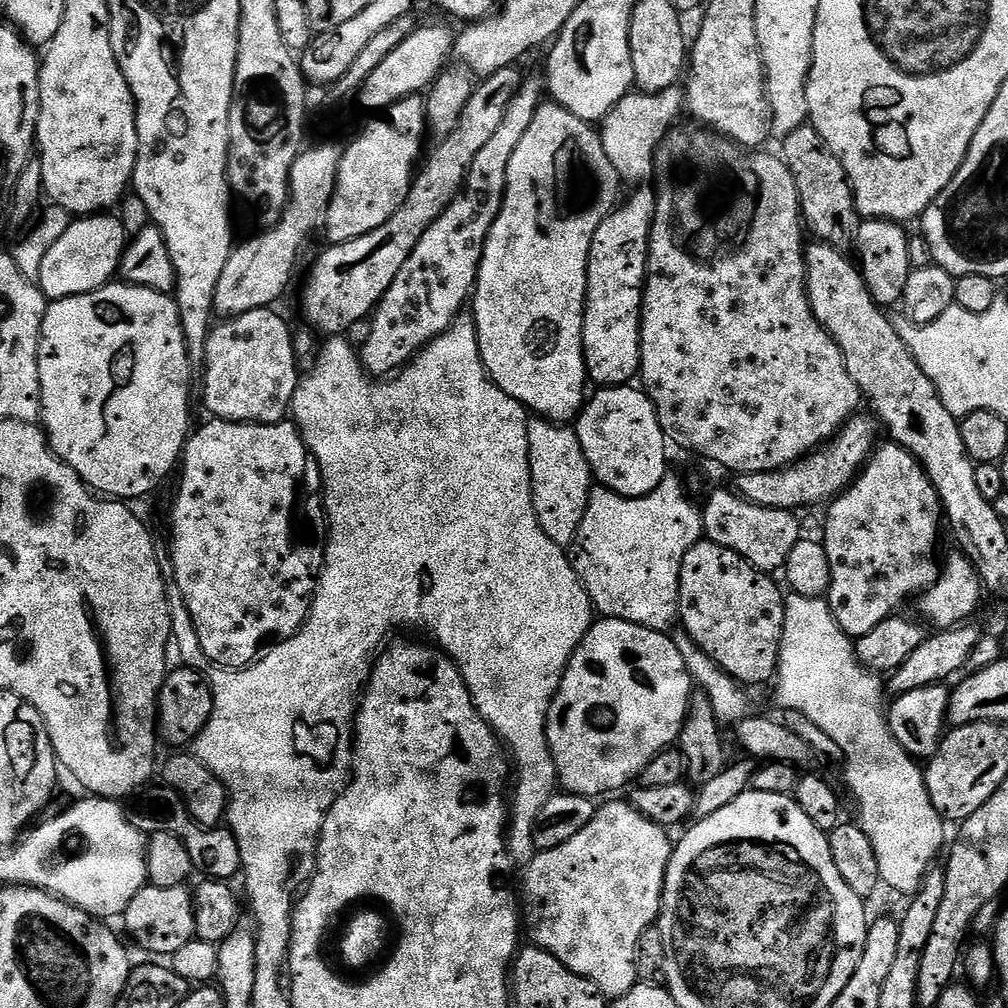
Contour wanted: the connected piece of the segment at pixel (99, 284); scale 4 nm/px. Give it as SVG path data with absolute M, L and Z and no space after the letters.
M97 214L73 219L62 238L46 253L38 281L40 293L51 302L90 294L104 287L119 273L120 259L129 243L130 233L124 228L119 215Z

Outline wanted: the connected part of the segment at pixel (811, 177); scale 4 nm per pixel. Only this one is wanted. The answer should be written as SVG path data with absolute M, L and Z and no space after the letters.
M811 123L804 124L790 135L783 137L782 144L784 144L784 152L782 151L784 165L788 167L798 186L803 223L810 232L812 227L812 232L816 235L813 237L817 241L832 244L841 250L851 249L854 236L850 228L848 232L848 224L859 225L862 217L856 210L856 199L842 162L838 162L834 150L830 150L830 146L822 142L822 134L818 134L818 130L814 130Z

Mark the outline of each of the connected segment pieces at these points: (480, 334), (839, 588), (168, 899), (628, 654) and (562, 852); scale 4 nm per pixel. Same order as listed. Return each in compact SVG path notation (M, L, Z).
M544 102L534 114L534 122L530 122L530 130L526 130L522 142L518 142L518 150L514 150L514 158L510 158L510 170L506 174L506 182L508 189L504 192L504 204L500 208L500 217L494 222L484 243L484 253L476 275L476 286L470 297L470 315L476 322L478 350L482 354L482 362L488 372L488 377L503 392L510 394L510 398L514 398L523 408L528 409L529 413L553 422L572 422L580 415L586 403L584 384L589 383L582 338L584 303L588 300L588 255L591 252L591 242L595 232L602 226L603 220L617 207L616 199L620 196L622 177L620 171L612 164L612 159L606 154L599 131L589 121L570 114L570 110L566 110L561 104Z
M891 442L881 443L879 447L873 451L868 457L866 463L856 473L856 479L827 505L828 517L824 520L824 536L822 535L822 543L826 550L826 558L830 566L830 586L826 593L826 599L830 610L834 614L834 618L838 622L838 626L842 626L842 630L847 636L859 638L870 634L870 630L874 630L874 626L882 623L887 616L893 615L897 611L896 608L903 600L908 600L915 597L917 594L924 591L925 588L931 588L940 576L941 565L936 564L936 560L932 555L936 552L936 535L939 534L940 528L942 532L942 509L940 499L934 490L934 486L930 482L930 478L926 474L926 470L914 458L914 454L910 454L902 445Z
M145 886L134 894L130 906L122 914L122 921L128 927L128 932L148 952L153 952L156 958L171 958L175 952L182 950L186 942L196 939L196 923L194 922L194 906L192 905L193 893L185 886L166 886L165 888L153 888Z
M597 619L593 623L592 629L586 634L586 638L582 638L578 650L574 650L574 654L566 666L564 677L558 686L556 696L552 699L552 705L548 711L546 738L550 746L550 754L554 758L559 787L565 793L574 796L587 796L589 798L604 798L609 794L619 793L616 792L619 788L626 787L625 789L627 789L633 783L631 780L635 776L637 779L643 773L645 766L659 752L663 752L665 748L673 747L679 741L684 720L688 717L688 701L691 700L693 691L694 681L692 675L686 670L686 662L682 662L682 654L678 654L678 646L674 646L671 635L655 632L654 630L643 628L634 622L626 622L625 620Z
M612 798L604 802L609 802L609 804L601 803L597 807L594 818L590 818L590 822L586 822L586 826L582 826L582 830L578 830L578 834L574 834L574 838L570 838L570 842L562 842L562 846L554 846L554 850L537 852L531 860L527 861L525 868L528 869L524 872L524 892L522 888L522 920L526 925L527 935L528 932L532 935L531 943L535 947L554 954L554 958L558 958L558 962L562 962L574 974L594 982L594 986L598 986L598 990L606 998L624 996L638 983L636 963L634 962L638 938L642 938L645 930L657 923L660 915L660 902L664 899L666 870L674 847L673 837L668 837L671 835L659 824L650 822L650 818L643 816L638 809L632 807L631 803L624 801L623 804L622 801L616 799L620 798Z

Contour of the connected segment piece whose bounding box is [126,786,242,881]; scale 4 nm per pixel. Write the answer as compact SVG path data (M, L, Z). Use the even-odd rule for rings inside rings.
M145 786L139 788L126 800L126 815L137 830L145 834L154 832L169 832L174 834L190 850L190 862L197 873L214 880L233 879L232 875L241 871L240 851L238 842L234 838L231 828L217 826L204 828L188 815L188 808L180 795L173 788L159 786L152 788Z

